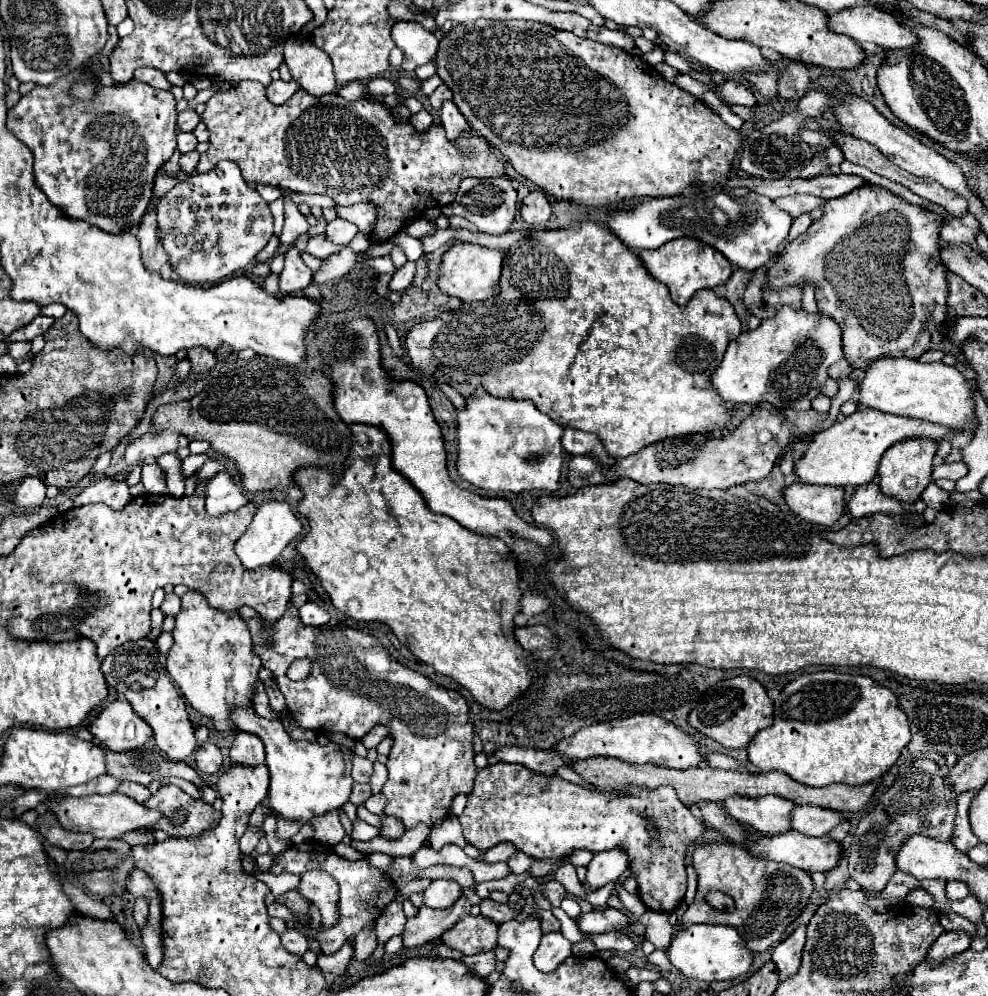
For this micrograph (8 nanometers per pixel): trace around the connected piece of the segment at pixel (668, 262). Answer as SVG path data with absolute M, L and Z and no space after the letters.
M676 239L652 251L638 251L638 257L642 259L648 273L670 289L672 301L678 305L686 305L700 289L712 289L726 283L732 275L732 265L728 259L724 259L724 255L720 255L714 247L708 247L696 239Z

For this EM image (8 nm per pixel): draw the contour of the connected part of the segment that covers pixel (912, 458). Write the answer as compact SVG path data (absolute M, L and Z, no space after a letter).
M912 439L906 443L894 443L880 461L880 489L886 495L892 495L900 501L914 503L920 499L920 493L926 489L926 485L932 481L932 459L936 455L938 443L932 443L930 439Z

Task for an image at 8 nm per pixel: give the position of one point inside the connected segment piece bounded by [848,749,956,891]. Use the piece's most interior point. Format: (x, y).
(919, 800)

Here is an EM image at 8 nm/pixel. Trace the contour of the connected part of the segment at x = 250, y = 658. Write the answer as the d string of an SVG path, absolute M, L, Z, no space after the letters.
M188 591L182 597L182 609L176 615L176 627L172 631L174 645L168 651L166 671L178 683L188 703L204 717L214 719L216 731L224 737L236 733L236 727L228 721L230 707L250 707L252 689L258 681L260 657L252 653L250 631L236 611L218 611L206 603L206 599Z

